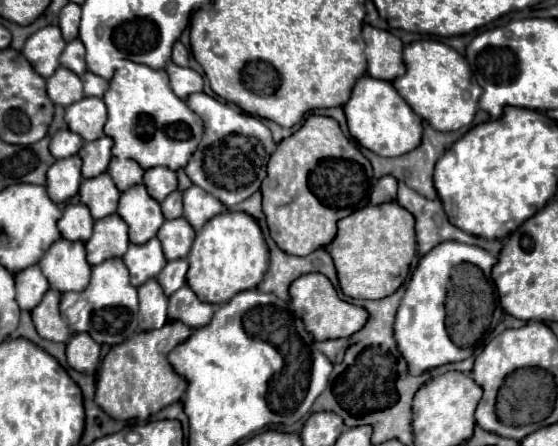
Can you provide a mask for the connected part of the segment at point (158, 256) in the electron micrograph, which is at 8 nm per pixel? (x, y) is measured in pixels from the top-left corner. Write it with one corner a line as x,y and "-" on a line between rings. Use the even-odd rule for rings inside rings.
157,237
149,239
143,245
129,245
129,251
123,257
129,273
131,273
131,285
139,287
147,279
157,277
157,273
165,267
167,259
161,249
161,241

